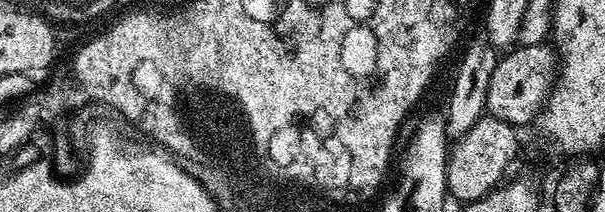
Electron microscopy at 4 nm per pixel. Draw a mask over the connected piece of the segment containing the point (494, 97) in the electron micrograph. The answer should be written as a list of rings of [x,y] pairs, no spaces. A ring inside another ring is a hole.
[[[547,43],[534,46],[516,46],[499,57],[486,89],[487,115],[513,126],[528,124],[541,115],[558,70],[555,49]],[[516,48],[516,49],[515,49]]]

